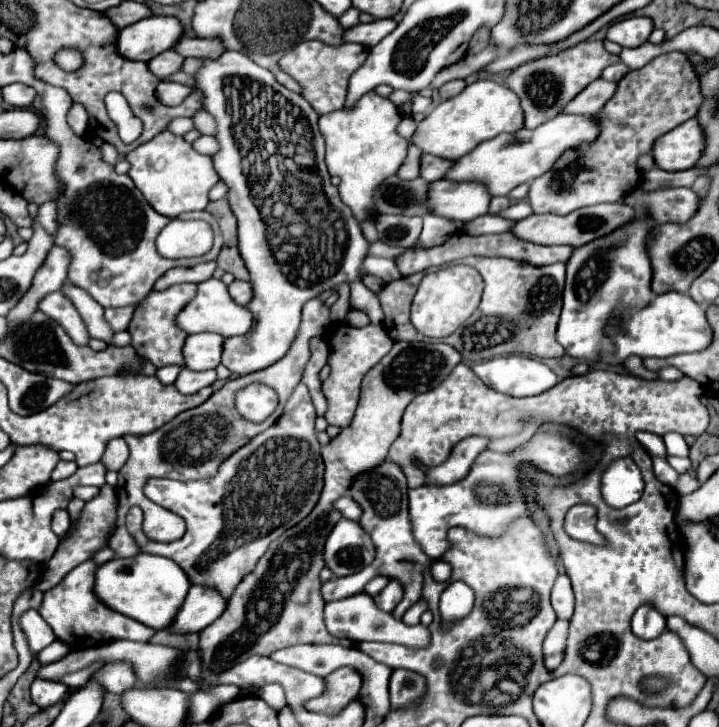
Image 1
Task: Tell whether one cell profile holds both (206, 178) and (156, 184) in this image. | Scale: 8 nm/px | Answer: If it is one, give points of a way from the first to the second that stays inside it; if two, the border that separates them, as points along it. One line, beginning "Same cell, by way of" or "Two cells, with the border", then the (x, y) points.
Same cell, by way of (181, 181)

